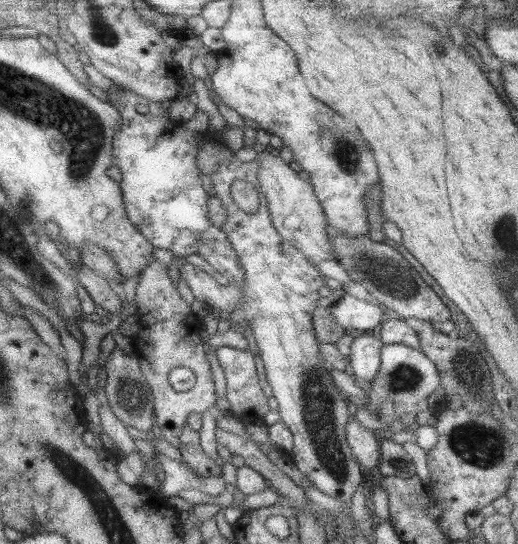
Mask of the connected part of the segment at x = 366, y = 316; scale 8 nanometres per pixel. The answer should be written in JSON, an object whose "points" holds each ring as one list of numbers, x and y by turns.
{"points":[[342,294,331,304,331,320,340,327,368,333,385,319,378,303,358,300,350,294]]}

